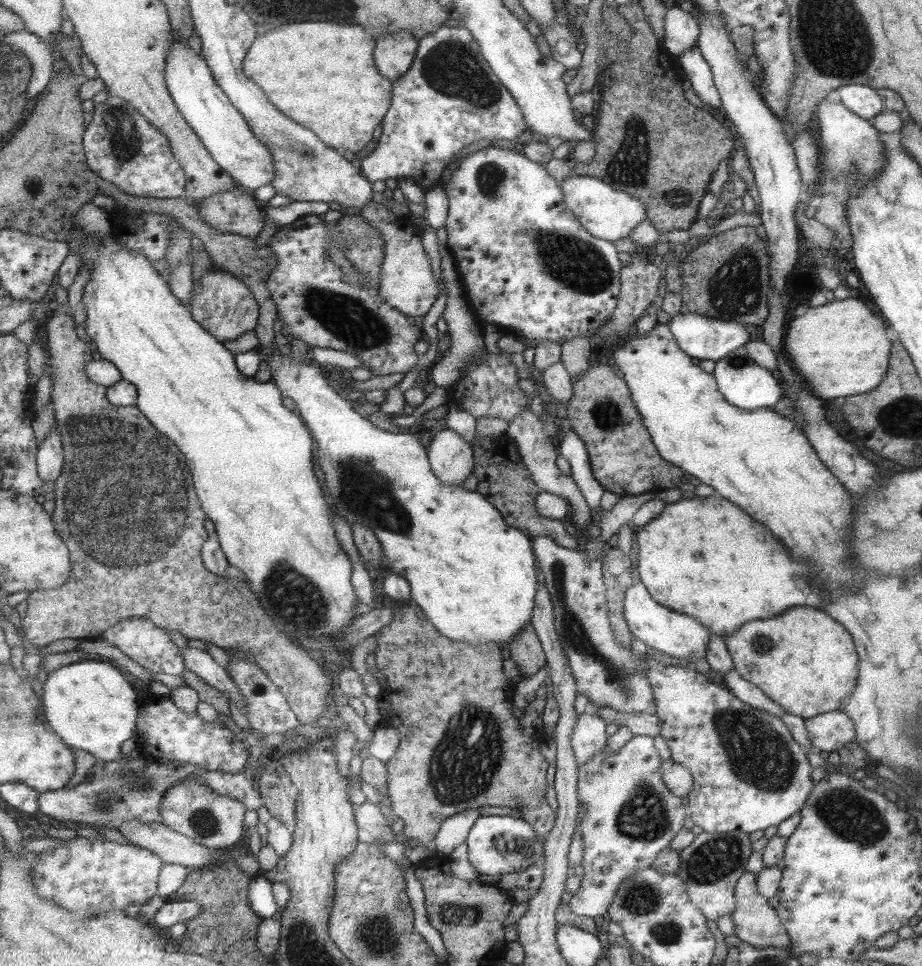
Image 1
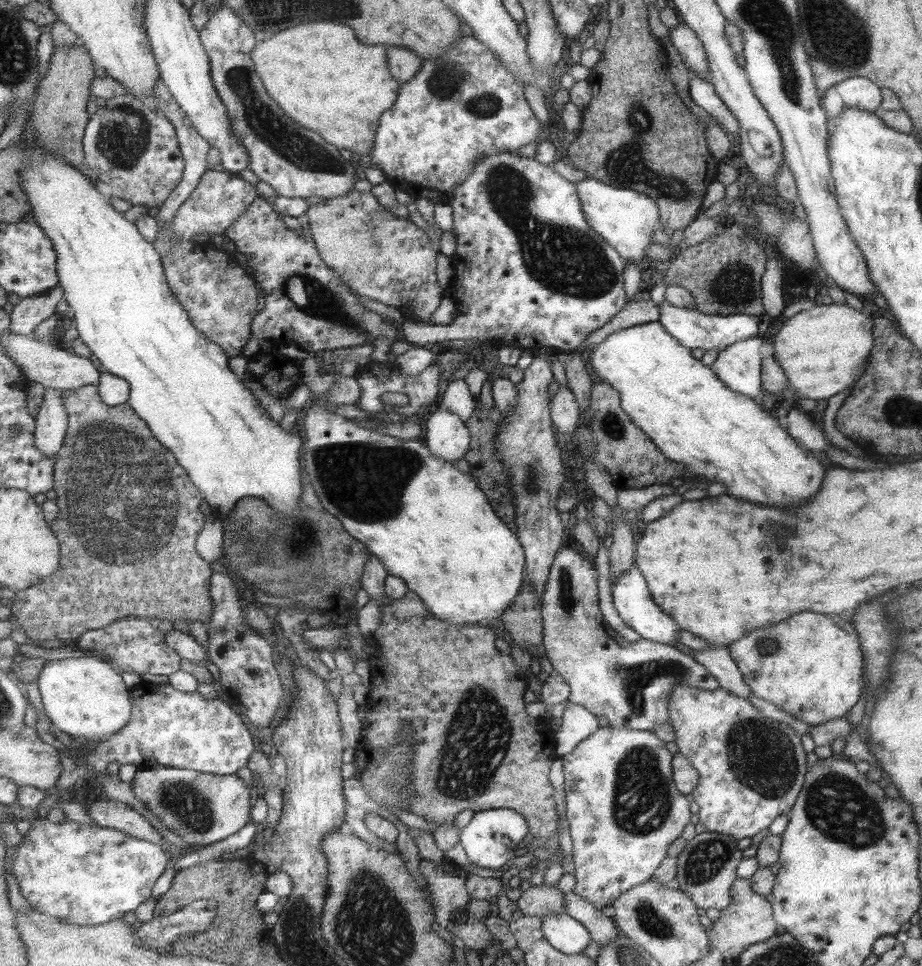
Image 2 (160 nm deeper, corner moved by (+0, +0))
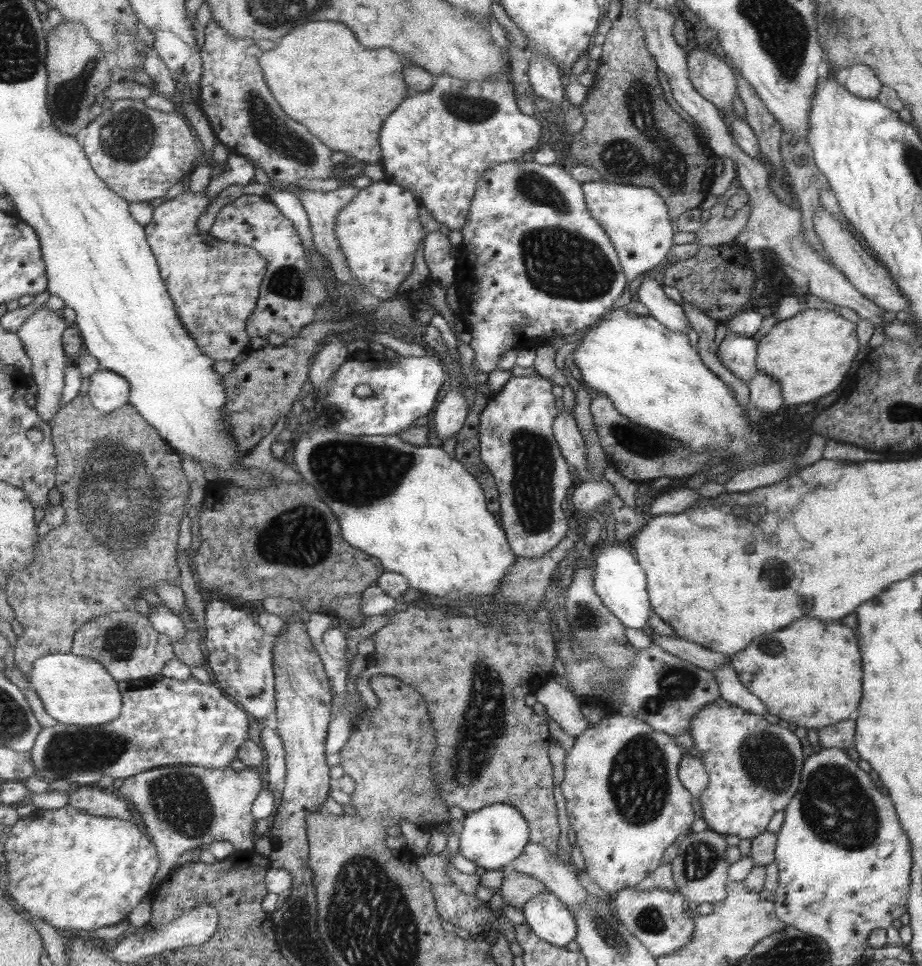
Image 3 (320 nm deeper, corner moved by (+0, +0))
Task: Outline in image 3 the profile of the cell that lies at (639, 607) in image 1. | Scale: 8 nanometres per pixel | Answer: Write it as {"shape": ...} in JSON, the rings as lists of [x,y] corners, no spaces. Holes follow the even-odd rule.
{"shape":[[[617,542],[604,545],[593,553],[592,585],[594,593],[600,598],[603,606],[615,618],[618,618],[625,628],[642,630],[651,610],[646,593],[645,573],[638,565],[637,558],[633,558],[631,552]]]}

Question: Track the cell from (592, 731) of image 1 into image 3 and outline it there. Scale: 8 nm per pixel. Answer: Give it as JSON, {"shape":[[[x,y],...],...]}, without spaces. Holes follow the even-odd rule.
{"shape":[[[553,679],[540,684],[535,692],[535,699],[543,705],[545,715],[570,737],[579,736],[590,725],[580,713],[579,702],[570,689],[559,686]]]}

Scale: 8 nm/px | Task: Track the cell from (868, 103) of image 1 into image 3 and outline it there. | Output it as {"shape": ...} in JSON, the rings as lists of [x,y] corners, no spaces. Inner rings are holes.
{"shape":[[[863,63],[847,67],[841,75],[841,83],[851,94],[859,98],[875,99],[882,88],[874,71]]]}

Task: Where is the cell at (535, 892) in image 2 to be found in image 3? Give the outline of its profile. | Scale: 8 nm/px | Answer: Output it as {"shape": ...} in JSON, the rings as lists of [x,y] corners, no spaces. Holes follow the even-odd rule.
{"shape":[[[503,871],[503,878],[498,891],[505,905],[521,909],[528,898],[535,896],[539,891],[547,891],[541,882],[522,872]]]}

